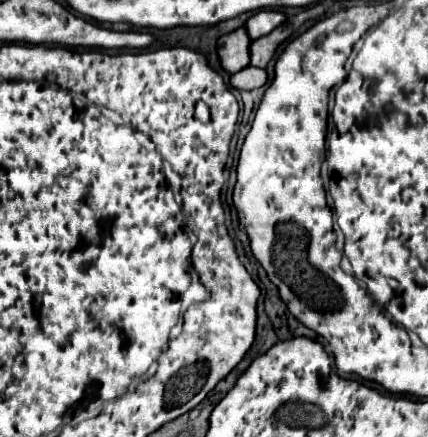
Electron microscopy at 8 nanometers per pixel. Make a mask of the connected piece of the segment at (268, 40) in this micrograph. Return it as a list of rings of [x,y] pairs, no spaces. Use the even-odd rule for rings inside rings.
[[[282,24],[278,28],[274,28],[270,34],[262,36],[262,38],[256,38],[250,42],[250,66],[256,66],[256,68],[266,68],[266,64],[270,62],[270,58],[274,56],[276,48],[286,40],[290,38],[292,34],[292,28],[290,24]]]

